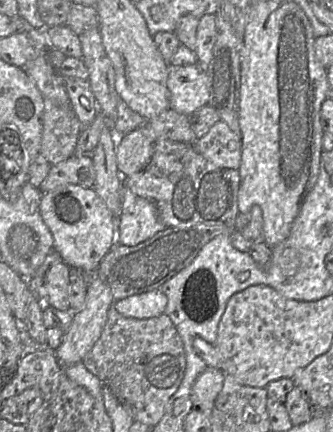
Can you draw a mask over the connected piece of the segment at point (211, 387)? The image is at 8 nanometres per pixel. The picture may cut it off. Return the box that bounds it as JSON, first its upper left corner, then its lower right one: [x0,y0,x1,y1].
[192,366,225,411]

